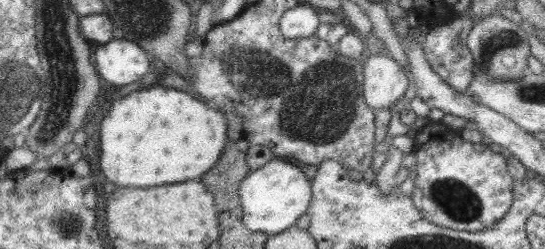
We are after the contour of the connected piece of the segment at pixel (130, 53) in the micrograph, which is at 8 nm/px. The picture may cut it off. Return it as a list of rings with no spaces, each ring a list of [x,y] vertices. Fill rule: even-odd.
[[[119,37],[95,49],[93,64],[105,81],[113,85],[129,85],[150,71],[150,57],[137,43]]]

